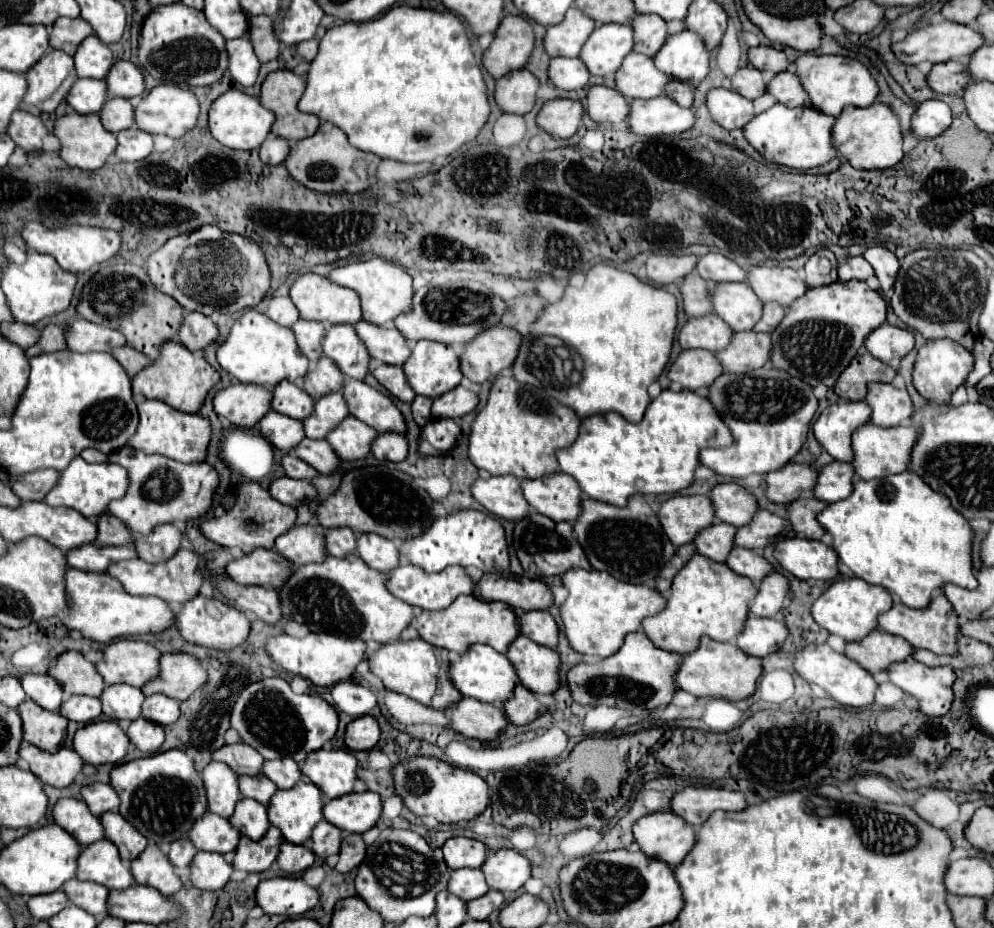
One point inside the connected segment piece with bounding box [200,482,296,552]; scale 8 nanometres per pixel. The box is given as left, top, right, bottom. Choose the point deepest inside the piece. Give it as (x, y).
(256, 520)

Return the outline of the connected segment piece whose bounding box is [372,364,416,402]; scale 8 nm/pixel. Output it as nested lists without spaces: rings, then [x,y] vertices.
[[[380,364],[374,372],[374,378],[398,400],[402,402],[412,402],[412,398],[416,396],[416,392],[410,388],[410,384],[406,382],[406,376],[402,372],[400,366],[388,366],[388,364]]]

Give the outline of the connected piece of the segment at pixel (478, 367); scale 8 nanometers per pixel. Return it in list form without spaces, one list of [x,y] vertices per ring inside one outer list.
[[[500,324],[490,326],[464,346],[464,352],[460,354],[462,374],[476,384],[498,376],[502,368],[512,366],[520,340],[522,336],[514,328]]]

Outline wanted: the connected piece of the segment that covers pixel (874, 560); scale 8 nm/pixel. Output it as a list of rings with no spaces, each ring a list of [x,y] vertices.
[[[900,472],[878,480],[854,480],[854,490],[846,500],[828,504],[818,516],[822,528],[832,536],[834,552],[858,578],[868,584],[878,584],[894,594],[908,608],[926,608],[934,592],[946,582],[962,588],[976,588],[978,582],[972,574],[972,530],[964,516],[958,514],[944,494],[934,492],[928,484],[912,472]]]

